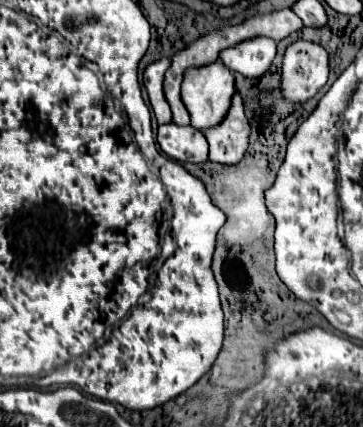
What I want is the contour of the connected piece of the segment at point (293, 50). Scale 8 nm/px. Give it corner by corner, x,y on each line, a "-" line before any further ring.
297,40
287,46
283,56
281,92
293,102
313,98
327,82
329,54
327,50
309,40

